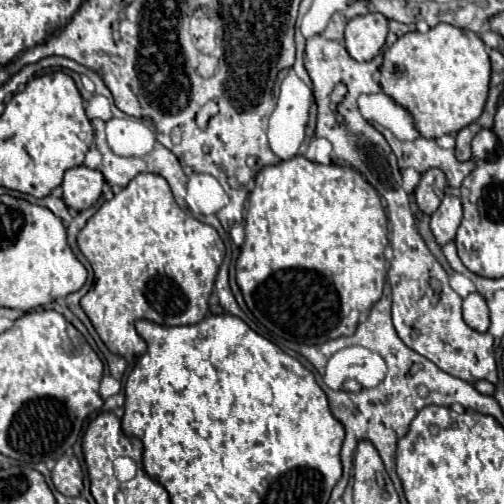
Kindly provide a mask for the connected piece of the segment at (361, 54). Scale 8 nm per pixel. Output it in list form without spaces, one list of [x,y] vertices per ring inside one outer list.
[[[378,14],[356,16],[346,26],[346,50],[358,62],[372,60],[384,46],[388,34],[388,20]]]

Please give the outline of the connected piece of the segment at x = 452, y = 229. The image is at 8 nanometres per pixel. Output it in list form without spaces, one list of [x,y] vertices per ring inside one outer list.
[[[444,196],[440,208],[432,214],[432,220],[430,220],[430,230],[432,230],[438,246],[446,246],[446,242],[454,240],[460,220],[462,220],[460,198]]]

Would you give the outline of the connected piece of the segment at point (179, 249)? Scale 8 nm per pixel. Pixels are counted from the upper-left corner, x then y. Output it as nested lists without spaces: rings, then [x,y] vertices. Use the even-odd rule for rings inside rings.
[[[138,174],[112,200],[104,202],[100,210],[86,222],[78,234],[78,248],[88,258],[96,284],[80,300],[82,310],[90,318],[102,342],[112,354],[142,356],[146,352],[144,340],[136,334],[134,322],[144,318],[160,326],[196,324],[208,314],[208,300],[212,294],[212,280],[224,258],[224,242],[220,234],[198,222],[190,212],[180,208],[170,192],[168,182],[158,174]]]

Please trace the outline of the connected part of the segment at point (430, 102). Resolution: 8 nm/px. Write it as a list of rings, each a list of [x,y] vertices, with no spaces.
[[[438,24],[426,34],[408,32],[398,38],[386,50],[380,74],[382,90],[412,114],[418,132],[426,138],[438,138],[456,134],[482,114],[488,98],[490,58],[474,32]]]

